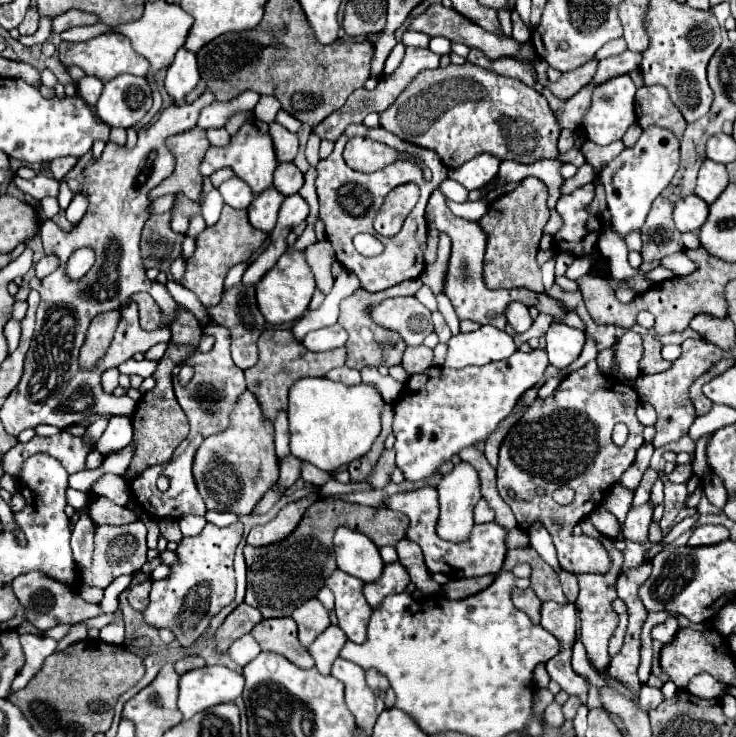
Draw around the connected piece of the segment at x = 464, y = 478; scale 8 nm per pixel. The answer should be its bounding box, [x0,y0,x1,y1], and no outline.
[438,462,482,542]

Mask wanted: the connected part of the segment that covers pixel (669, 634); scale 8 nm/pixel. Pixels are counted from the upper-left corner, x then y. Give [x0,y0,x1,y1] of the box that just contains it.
[652,616,678,644]

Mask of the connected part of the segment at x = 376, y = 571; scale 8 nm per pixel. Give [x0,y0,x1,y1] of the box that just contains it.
[334,528,384,582]

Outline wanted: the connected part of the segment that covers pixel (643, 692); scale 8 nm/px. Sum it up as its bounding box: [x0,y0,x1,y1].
[640,684,662,710]

